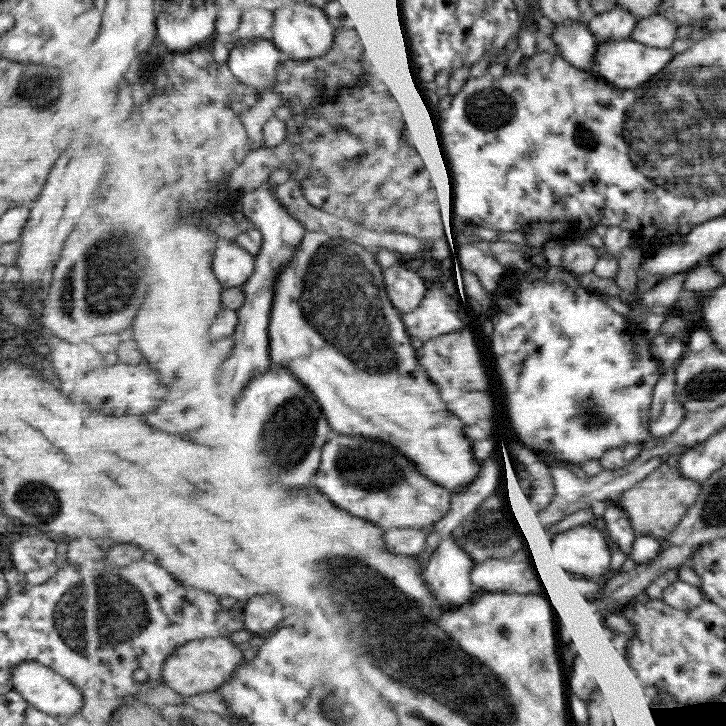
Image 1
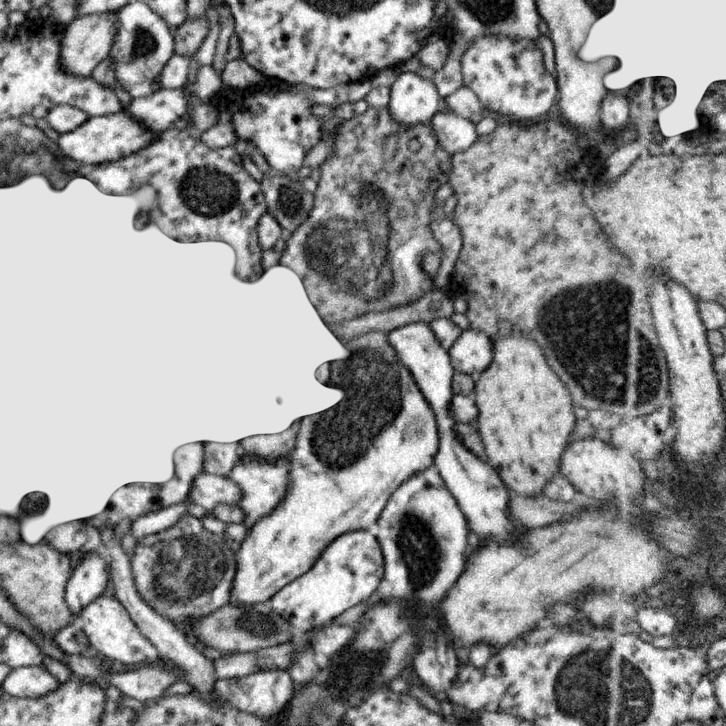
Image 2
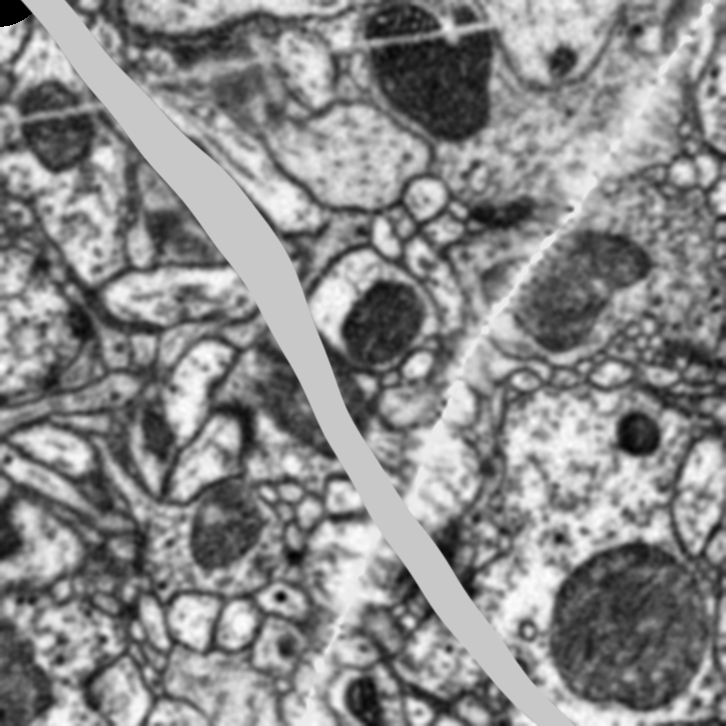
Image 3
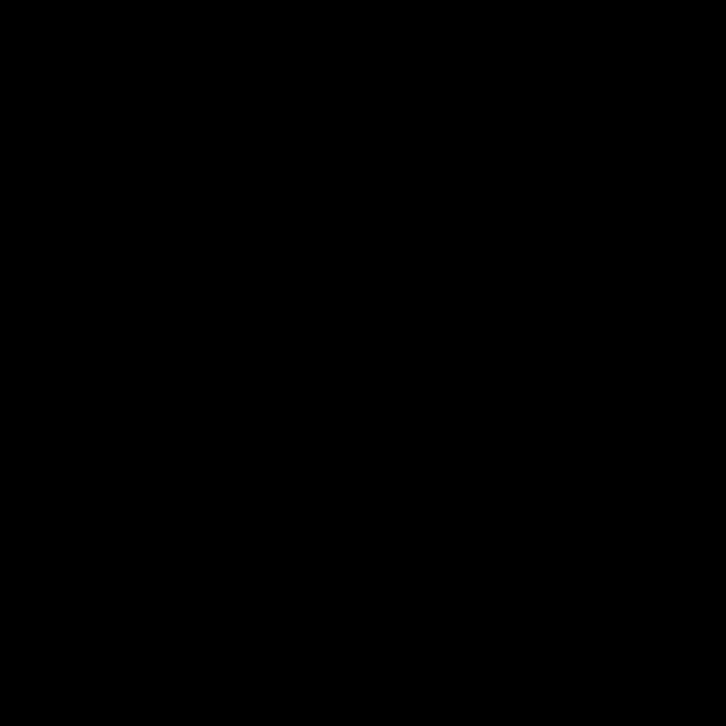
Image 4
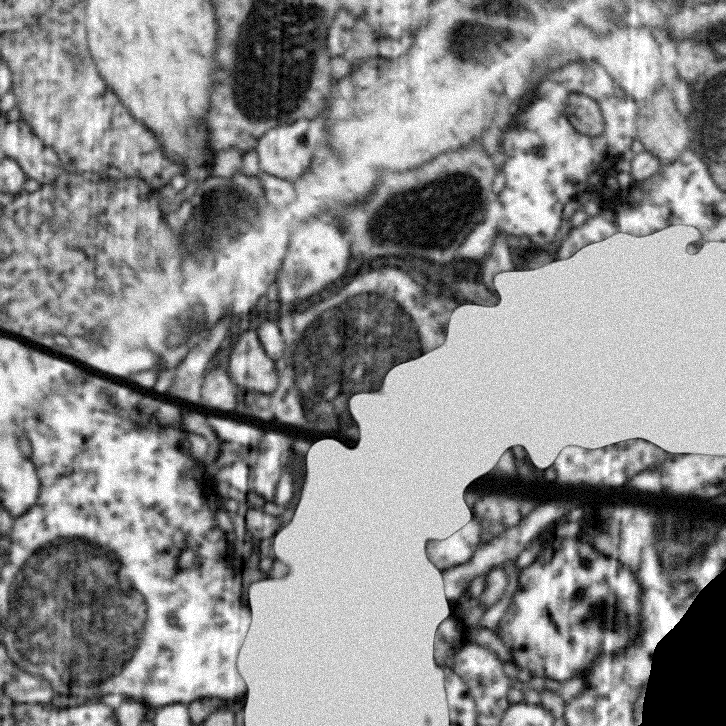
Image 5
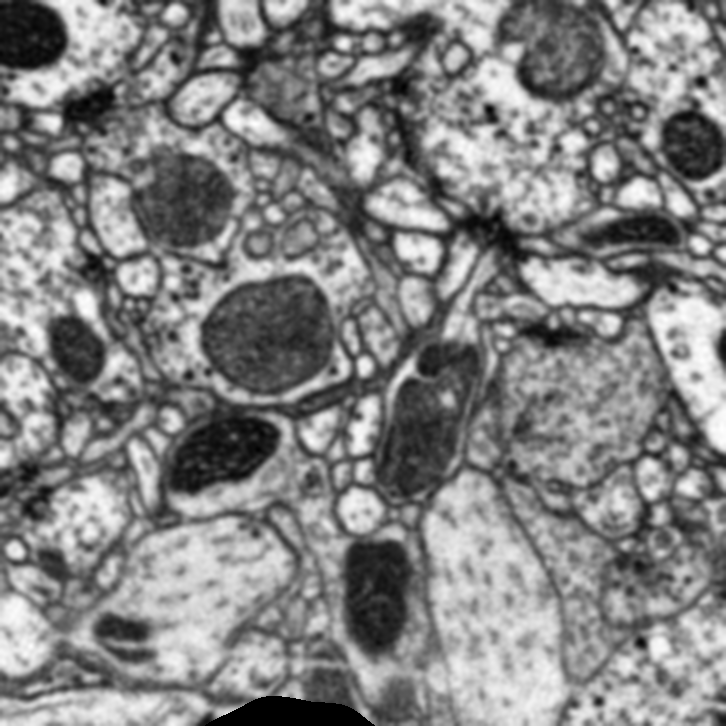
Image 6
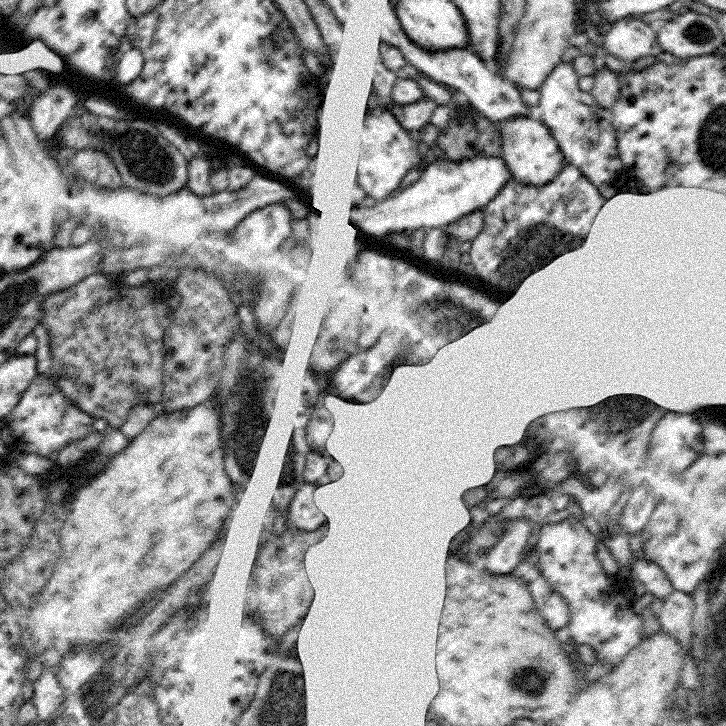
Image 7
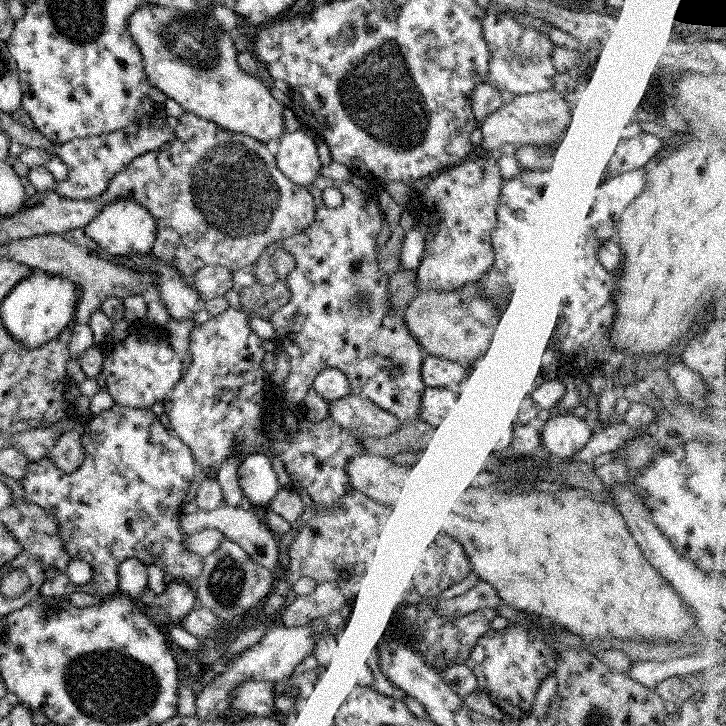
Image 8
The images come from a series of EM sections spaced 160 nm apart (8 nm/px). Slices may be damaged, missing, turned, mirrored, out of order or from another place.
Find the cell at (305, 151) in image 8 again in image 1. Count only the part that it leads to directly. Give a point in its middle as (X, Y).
(361, 472)

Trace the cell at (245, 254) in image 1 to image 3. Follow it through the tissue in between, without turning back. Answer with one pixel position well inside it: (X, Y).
(425, 200)

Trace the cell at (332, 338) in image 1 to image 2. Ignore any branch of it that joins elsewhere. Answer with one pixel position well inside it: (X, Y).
(368, 430)

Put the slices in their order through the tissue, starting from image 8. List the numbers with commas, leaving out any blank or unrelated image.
8, 7, 6, 5, 3, 2, 1

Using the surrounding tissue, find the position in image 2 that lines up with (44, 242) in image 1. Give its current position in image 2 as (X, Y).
(668, 319)

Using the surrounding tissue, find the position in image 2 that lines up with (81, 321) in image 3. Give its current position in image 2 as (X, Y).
(405, 692)

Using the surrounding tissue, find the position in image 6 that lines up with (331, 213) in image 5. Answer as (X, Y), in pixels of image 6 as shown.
(299, 468)

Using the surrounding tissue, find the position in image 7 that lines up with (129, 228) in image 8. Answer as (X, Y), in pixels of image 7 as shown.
(521, 148)

